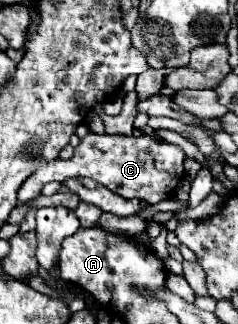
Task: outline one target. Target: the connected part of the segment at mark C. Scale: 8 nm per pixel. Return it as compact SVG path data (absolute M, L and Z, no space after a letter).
M88 134L86 138L80 140L80 144L74 150L74 156L70 160L60 160L56 158L54 162L48 162L40 170L36 170L26 182L20 186L18 194L20 200L30 200L36 194L42 192L42 186L56 180L64 182L66 178L92 178L106 186L108 190L120 194L122 198L142 198L150 204L168 200L172 196L172 190L176 190L178 182L184 178L184 152L174 146L174 144L158 144L150 136L98 136L98 134Z

